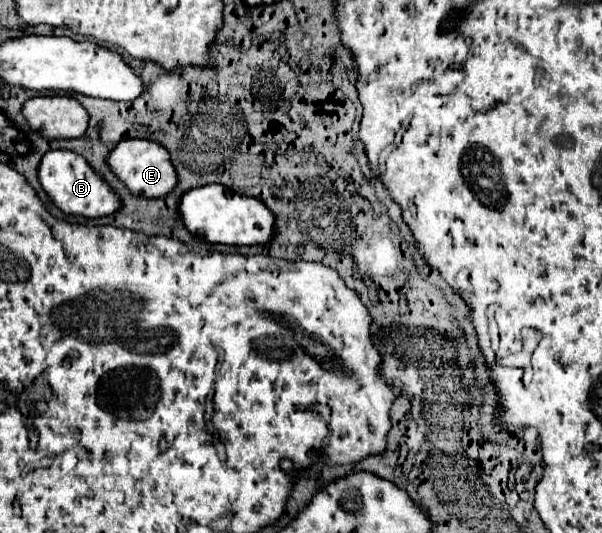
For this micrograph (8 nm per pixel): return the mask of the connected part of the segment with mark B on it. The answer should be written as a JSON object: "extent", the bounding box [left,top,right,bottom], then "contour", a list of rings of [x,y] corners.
{"extent":[38,150,122,218],"contour":[[[54,150],[46,152],[40,170],[38,170],[40,184],[50,194],[54,204],[64,214],[78,214],[86,218],[98,218],[98,216],[110,216],[122,208],[120,196],[108,186],[108,182],[86,162],[84,156],[74,154],[70,150]]]}

